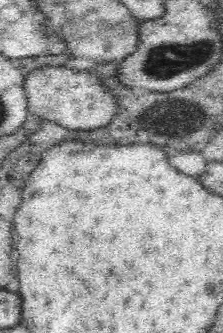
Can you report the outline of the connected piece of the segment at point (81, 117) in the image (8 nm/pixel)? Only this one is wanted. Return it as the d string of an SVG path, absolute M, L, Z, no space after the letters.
M49 65L25 71L24 77L23 92L27 97L28 112L70 131L90 131L105 126L118 110L113 93L97 79L95 73Z

